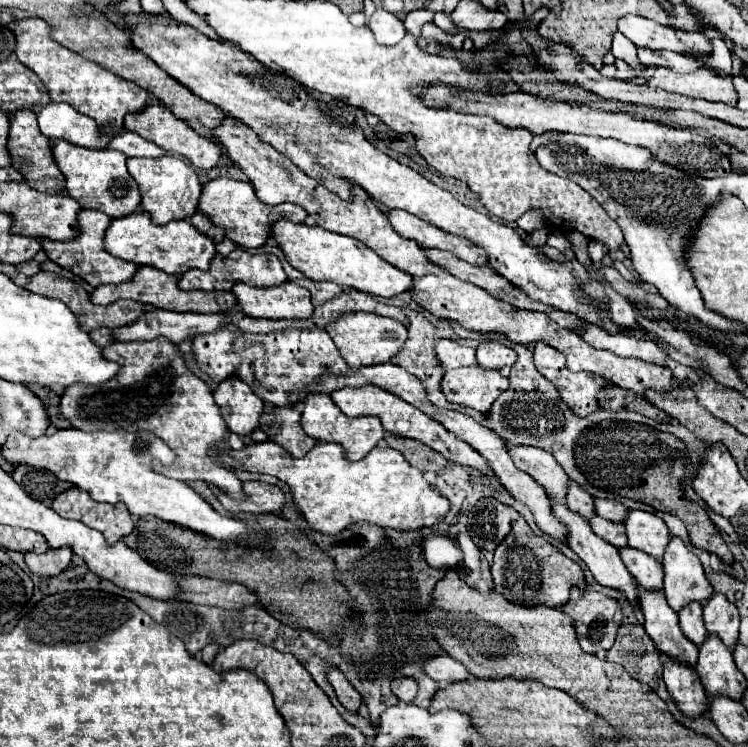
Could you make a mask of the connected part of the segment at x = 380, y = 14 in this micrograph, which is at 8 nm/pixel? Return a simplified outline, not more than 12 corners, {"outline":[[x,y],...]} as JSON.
{"outline":[[375,10],[369,28],[375,42],[395,46],[405,36],[403,22]]}

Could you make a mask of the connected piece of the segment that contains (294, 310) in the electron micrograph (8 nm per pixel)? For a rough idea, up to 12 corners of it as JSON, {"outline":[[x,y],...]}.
{"outline":[[235,284],[237,306],[251,318],[311,318],[309,290]]}

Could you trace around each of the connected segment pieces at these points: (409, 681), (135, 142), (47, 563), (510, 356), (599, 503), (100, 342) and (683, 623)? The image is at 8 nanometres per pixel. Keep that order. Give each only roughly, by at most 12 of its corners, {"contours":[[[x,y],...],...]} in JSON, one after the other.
{"contours":[[[395,678],[391,692],[401,702],[413,702],[417,682],[413,678]],[[123,132],[109,148],[127,156],[163,158],[167,152],[145,138]],[[69,548],[27,552],[25,564],[39,576],[57,576],[69,566]],[[481,342],[477,364],[485,370],[513,366],[515,350],[499,342]],[[595,500],[595,510],[611,522],[625,522],[629,512],[621,502]],[[105,327],[91,331],[90,337],[101,348],[115,341]],[[691,602],[679,612],[681,632],[701,646],[707,630],[701,604]]]}

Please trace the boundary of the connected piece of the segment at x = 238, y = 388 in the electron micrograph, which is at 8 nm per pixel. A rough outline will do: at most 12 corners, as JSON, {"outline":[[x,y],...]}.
{"outline":[[223,380],[213,396],[231,432],[259,428],[263,400],[243,380]]}

